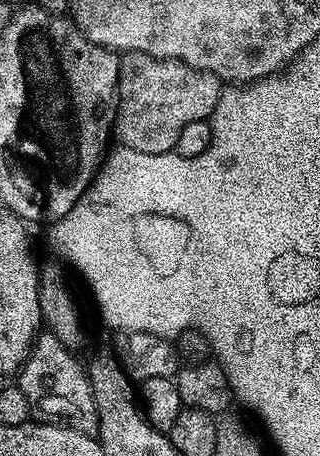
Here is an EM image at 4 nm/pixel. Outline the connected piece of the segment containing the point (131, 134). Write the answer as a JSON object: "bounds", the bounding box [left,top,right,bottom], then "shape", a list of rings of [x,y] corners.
{"bounds":[115,54,223,154],"shape":[[[133,54],[128,60],[121,70],[119,99],[115,104],[117,136],[124,147],[143,154],[172,152],[176,149],[179,136],[187,126],[200,120],[209,120],[217,111],[217,104],[223,98],[223,91],[221,92],[223,84],[218,77],[212,76],[209,72],[200,72],[199,69],[172,58]]]}

